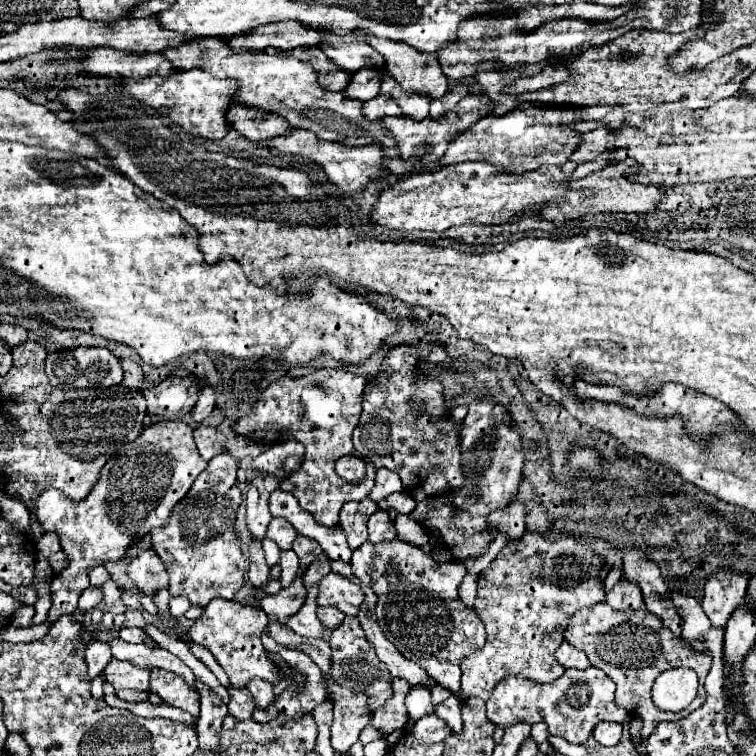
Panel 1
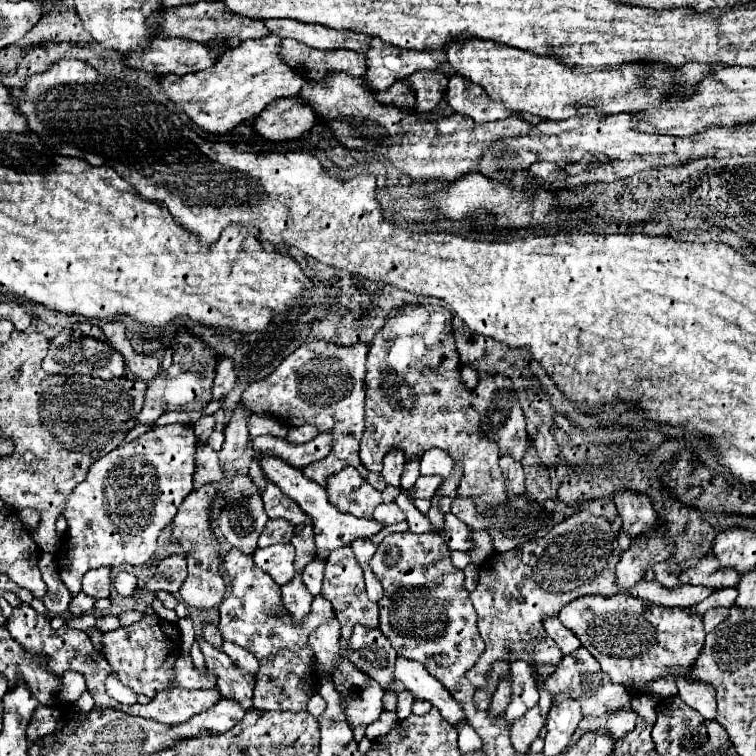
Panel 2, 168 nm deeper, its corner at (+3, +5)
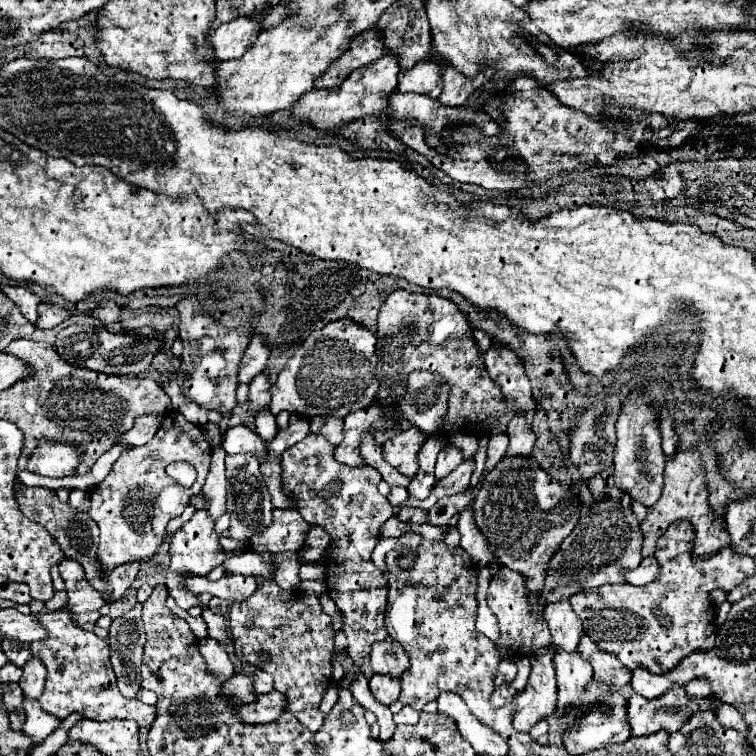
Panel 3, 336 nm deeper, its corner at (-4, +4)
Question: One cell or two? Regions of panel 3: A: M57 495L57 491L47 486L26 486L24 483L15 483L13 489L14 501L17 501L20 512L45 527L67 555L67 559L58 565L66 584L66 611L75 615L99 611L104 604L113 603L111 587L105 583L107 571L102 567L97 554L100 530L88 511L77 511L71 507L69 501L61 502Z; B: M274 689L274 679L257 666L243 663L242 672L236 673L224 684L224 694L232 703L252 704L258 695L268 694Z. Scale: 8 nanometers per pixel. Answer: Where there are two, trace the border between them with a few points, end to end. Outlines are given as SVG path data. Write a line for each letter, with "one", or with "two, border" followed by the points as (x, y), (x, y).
A: two, border (67, 559), (73, 559), (80, 565), (86, 580), (105, 603)
B: two, border (241, 673), (250, 677), (253, 682), (253, 690), (257, 695)

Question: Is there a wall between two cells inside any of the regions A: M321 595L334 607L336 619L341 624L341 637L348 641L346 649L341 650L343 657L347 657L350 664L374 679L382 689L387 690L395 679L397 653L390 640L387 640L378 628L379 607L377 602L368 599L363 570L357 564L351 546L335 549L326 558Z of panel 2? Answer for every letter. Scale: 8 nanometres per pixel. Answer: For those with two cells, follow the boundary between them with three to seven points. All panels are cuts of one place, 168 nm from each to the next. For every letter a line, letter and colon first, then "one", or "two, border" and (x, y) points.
A: two, border (377, 628), (356, 624), (352, 628), (348, 640)

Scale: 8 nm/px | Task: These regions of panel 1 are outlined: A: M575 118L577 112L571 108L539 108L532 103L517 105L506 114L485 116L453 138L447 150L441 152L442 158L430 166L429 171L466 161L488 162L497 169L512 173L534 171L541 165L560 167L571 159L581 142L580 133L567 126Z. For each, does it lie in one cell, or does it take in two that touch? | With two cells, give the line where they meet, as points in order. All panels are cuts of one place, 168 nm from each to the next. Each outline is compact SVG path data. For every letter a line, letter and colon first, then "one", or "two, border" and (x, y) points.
A: one

